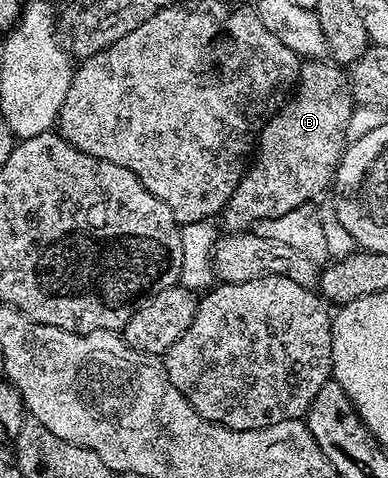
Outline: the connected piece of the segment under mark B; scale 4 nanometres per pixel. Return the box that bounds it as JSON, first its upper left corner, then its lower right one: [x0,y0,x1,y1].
[219,58,355,233]

